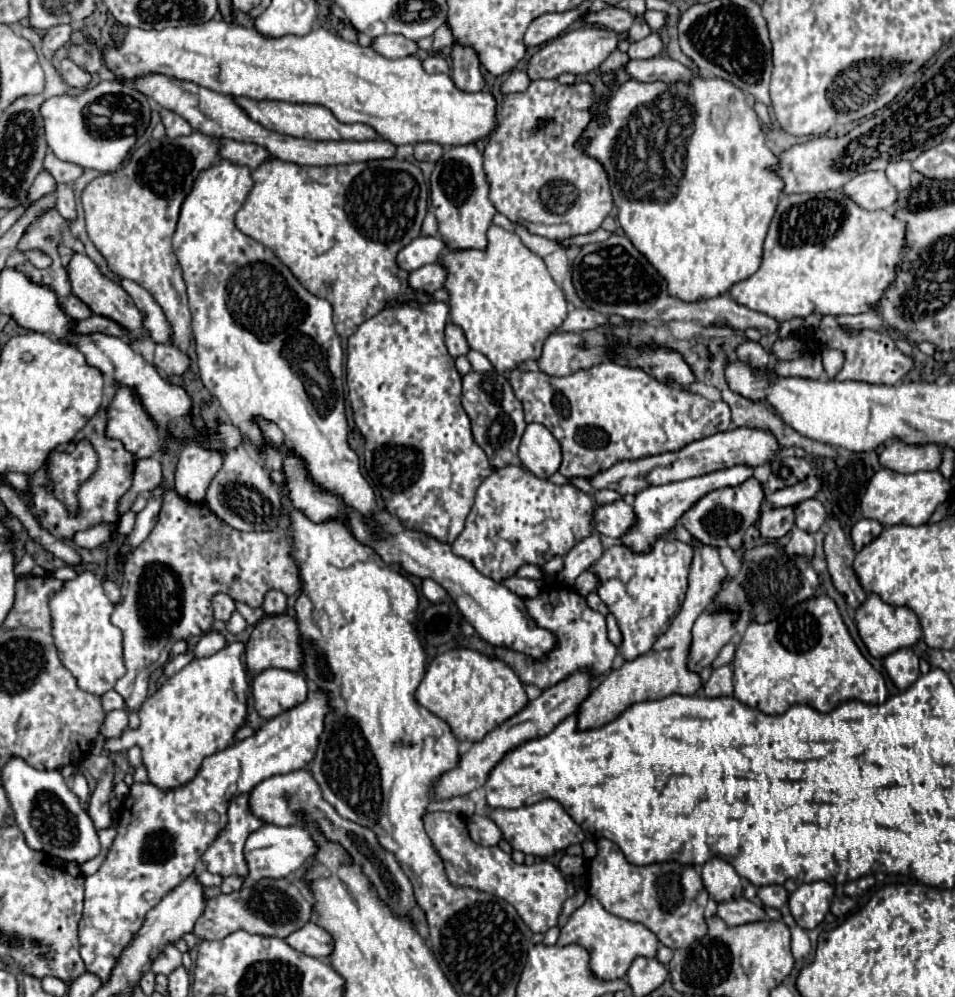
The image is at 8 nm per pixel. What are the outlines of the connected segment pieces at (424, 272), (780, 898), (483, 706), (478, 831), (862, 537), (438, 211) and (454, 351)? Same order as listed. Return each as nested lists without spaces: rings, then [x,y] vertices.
[[[427,264],[409,274],[409,288],[413,288],[417,294],[433,294],[443,286],[445,276],[447,272],[443,266]]]
[[[771,884],[771,886],[761,886],[759,892],[759,902],[763,906],[769,906],[769,908],[783,908],[787,904],[787,890],[783,886],[777,886],[777,884]]]
[[[453,648],[437,654],[419,684],[415,698],[437,718],[447,722],[457,740],[471,742],[481,740],[489,730],[497,728],[527,706],[527,694],[515,670],[503,660],[471,648]]]
[[[483,814],[469,816],[467,830],[469,830],[469,836],[473,838],[473,842],[477,842],[481,846],[495,846],[501,840],[499,826],[489,816],[483,816]]]
[[[861,518],[861,520],[853,526],[853,530],[851,530],[851,538],[853,538],[855,550],[859,552],[863,546],[867,546],[869,542],[873,542],[881,532],[883,532],[883,526],[881,526],[877,520]]]
[[[463,144],[445,150],[431,174],[431,204],[439,222],[439,234],[451,250],[485,248],[485,232],[491,226],[497,210],[489,200],[489,182],[483,170],[483,154],[475,144]]]
[[[447,322],[447,326],[445,326],[445,344],[447,344],[447,350],[453,358],[465,356],[469,352],[469,344],[465,340],[463,330],[451,322]]]

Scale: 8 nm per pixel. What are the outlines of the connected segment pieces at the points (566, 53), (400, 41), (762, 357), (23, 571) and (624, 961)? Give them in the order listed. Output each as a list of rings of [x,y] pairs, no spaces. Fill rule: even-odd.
[[[577,28],[577,30],[569,30],[561,36],[557,36],[555,40],[551,40],[547,46],[543,46],[531,60],[529,60],[529,68],[527,74],[531,80],[537,78],[557,78],[563,72],[575,74],[575,76],[583,76],[595,68],[599,68],[599,64],[619,46],[621,40],[629,40],[627,32],[615,32],[615,30],[607,30],[607,28]]]
[[[385,34],[373,40],[373,50],[377,50],[377,54],[385,56],[385,58],[403,58],[403,56],[411,56],[415,54],[419,48],[413,40],[407,40],[399,34]]]
[[[743,342],[737,346],[737,358],[755,366],[755,368],[767,368],[769,366],[769,352],[759,342]]]
[[[25,554],[20,561],[15,564],[14,572],[16,576],[28,575],[31,573],[35,566],[33,557],[29,554]]]
[[[589,896],[585,900],[585,904],[581,908],[577,908],[571,914],[571,918],[567,920],[567,924],[561,928],[557,946],[565,946],[565,944],[579,944],[579,946],[583,946],[589,952],[591,972],[599,980],[623,978],[627,974],[631,962],[637,956],[655,958],[657,948],[659,948],[657,936],[647,926],[623,920],[623,918],[607,912],[593,896]]]

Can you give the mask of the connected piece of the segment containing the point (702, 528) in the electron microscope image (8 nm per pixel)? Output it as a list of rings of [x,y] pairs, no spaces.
[[[753,476],[753,478],[745,480],[741,486],[727,486],[727,488],[709,492],[689,512],[683,514],[681,524],[691,532],[693,538],[697,538],[699,542],[705,542],[705,546],[717,546],[717,548],[729,546],[733,550],[739,550],[743,546],[745,532],[761,516],[761,504],[763,504],[763,500],[765,500],[763,486]]]

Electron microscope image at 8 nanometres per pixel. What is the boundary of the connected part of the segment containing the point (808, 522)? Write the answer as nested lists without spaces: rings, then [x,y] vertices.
[[[817,498],[805,500],[795,506],[795,524],[805,532],[817,532],[823,526],[825,518],[827,518],[825,506]]]

